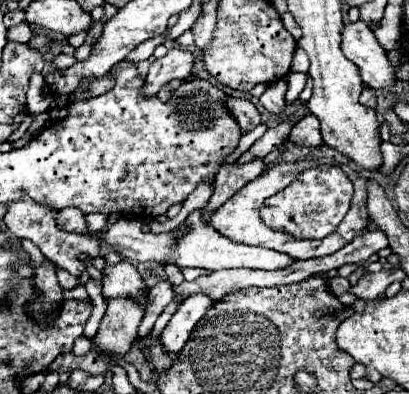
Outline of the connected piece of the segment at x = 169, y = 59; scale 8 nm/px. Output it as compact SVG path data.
M170 49L164 57L156 59L150 65L150 71L146 75L142 95L154 97L162 85L166 85L172 79L188 79L192 73L194 55L190 51L174 51Z

